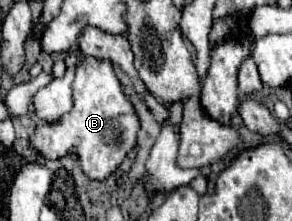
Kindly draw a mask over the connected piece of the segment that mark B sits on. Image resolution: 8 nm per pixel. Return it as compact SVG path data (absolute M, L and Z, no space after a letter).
M89 56L77 64L71 112L51 124L35 128L29 144L33 152L45 160L59 160L73 150L79 158L81 170L91 180L107 180L119 168L125 156L137 146L139 130L141 122L135 106L131 104L123 84L115 76L113 66Z

